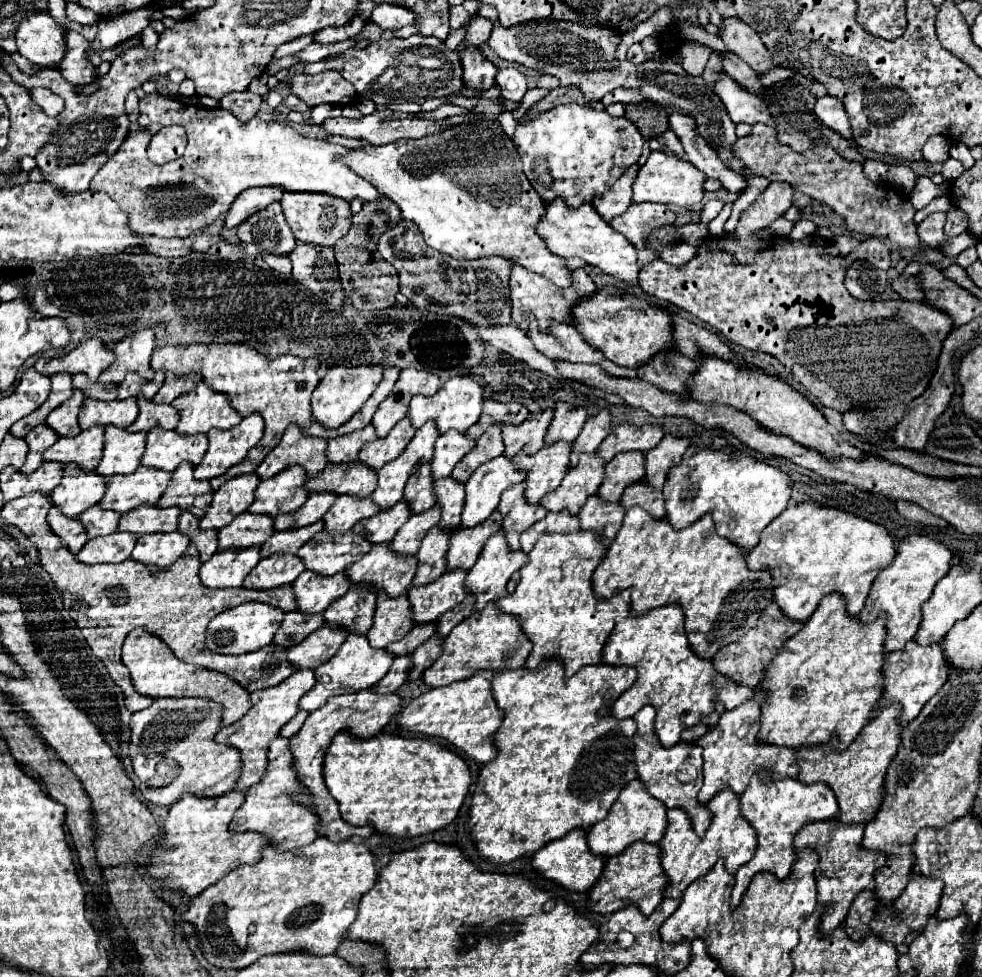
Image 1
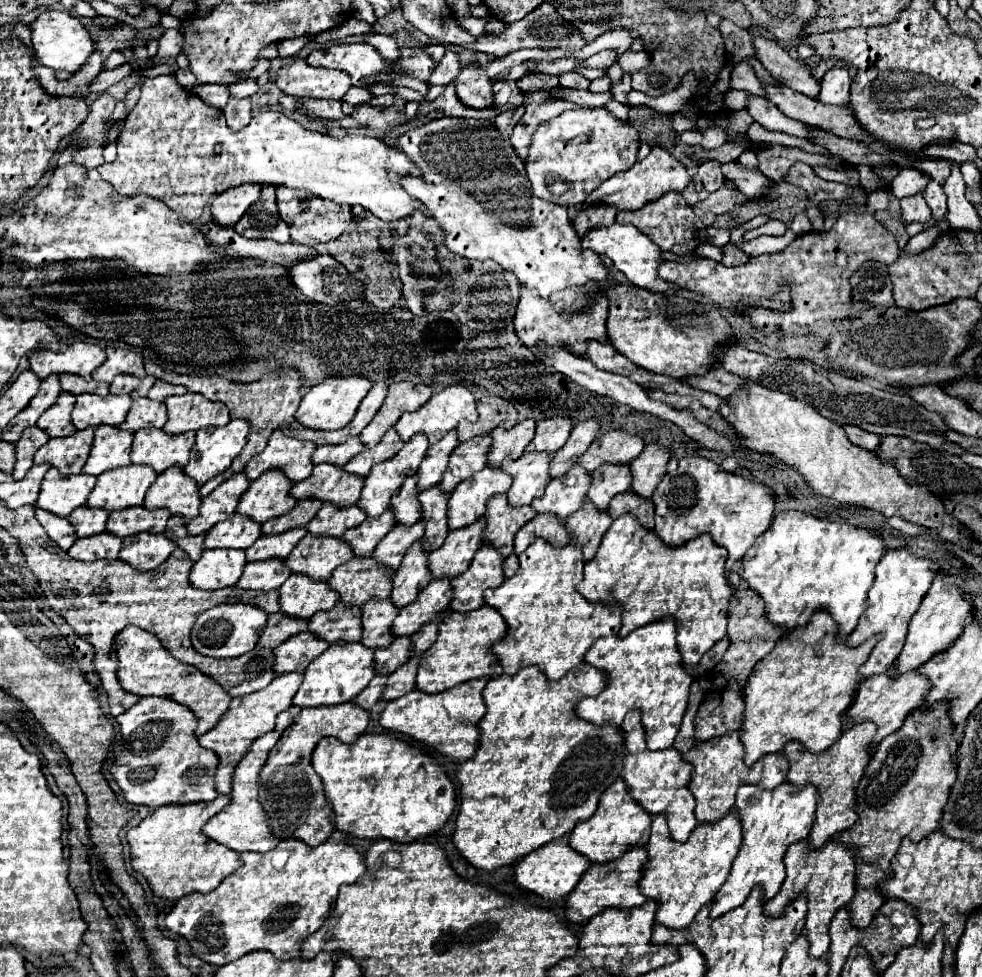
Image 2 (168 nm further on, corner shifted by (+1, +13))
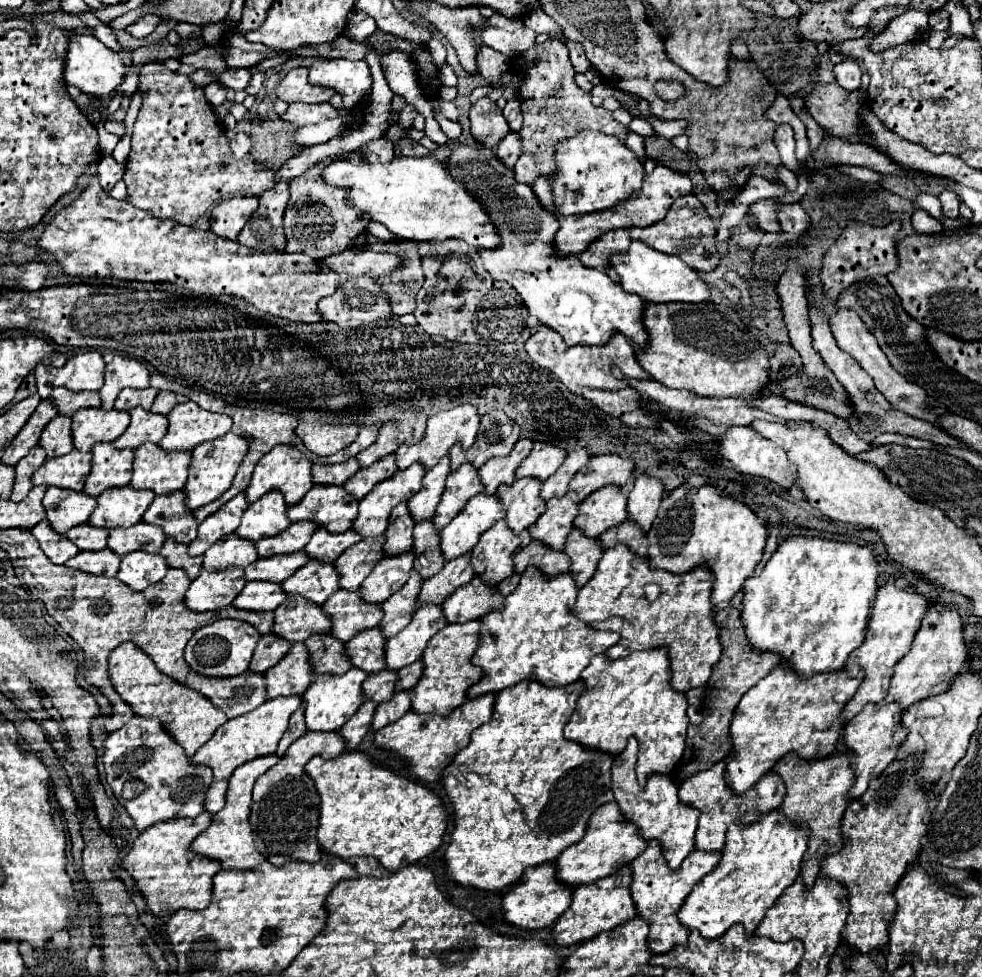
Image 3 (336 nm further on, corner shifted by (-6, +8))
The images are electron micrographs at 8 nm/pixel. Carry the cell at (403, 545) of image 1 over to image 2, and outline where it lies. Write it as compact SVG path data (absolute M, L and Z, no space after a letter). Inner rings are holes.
M423 520L419 524L413 524L413 528L393 528L375 548L373 558L383 564L385 568L397 570L407 548L423 536Z

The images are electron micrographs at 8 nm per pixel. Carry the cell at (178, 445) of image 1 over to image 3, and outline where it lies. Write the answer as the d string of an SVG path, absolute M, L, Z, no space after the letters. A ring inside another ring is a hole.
M142 445L134 449L134 473L130 485L134 489L152 489L154 493L170 493L184 489L188 479L190 451L166 453L160 445Z

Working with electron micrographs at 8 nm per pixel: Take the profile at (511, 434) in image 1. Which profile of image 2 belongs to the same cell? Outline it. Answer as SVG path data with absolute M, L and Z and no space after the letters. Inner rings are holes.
M533 420L517 422L509 430L495 428L495 432L491 432L493 442L491 442L491 450L487 452L487 466L499 468L505 456L509 456L511 460L517 460L525 452L533 434L535 434L535 422Z

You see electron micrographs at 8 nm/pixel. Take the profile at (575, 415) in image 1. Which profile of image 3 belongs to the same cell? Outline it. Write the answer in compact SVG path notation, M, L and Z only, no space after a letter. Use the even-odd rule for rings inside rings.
M536 441L530 455L522 461L522 465L516 469L518 477L536 477L540 481L546 481L566 459L566 449L548 441Z

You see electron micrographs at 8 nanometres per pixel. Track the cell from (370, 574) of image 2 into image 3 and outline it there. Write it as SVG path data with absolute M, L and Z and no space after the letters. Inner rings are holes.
M338 589L334 595L326 599L322 605L324 611L332 617L332 633L340 641L350 641L362 629L376 627L382 621L380 605L368 605L360 599L360 591Z

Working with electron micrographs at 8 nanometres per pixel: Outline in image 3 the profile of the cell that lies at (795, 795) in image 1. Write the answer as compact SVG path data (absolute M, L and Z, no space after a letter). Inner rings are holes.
M772 809L770 813L760 813L752 825L736 821L734 825L730 825L726 833L726 847L722 851L720 865L714 869L714 873L702 877L702 881L692 889L690 897L686 897L682 909L678 911L678 919L688 929L698 929L706 939L716 939L724 935L734 923L742 923L746 933L752 935L756 927L762 923L766 911L776 905L780 895L798 877L802 857L808 849L808 839L810 839L810 829L806 825L798 825L796 821L790 821L786 815L782 815L780 809Z

